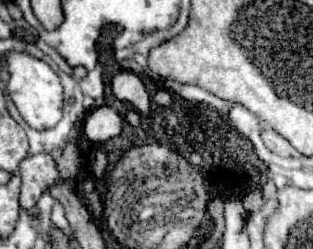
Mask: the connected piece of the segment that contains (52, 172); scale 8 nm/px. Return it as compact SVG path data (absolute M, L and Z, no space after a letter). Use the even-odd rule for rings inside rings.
M49 154L27 156L21 162L21 180L21 208L33 208L49 186L61 184L55 160Z

